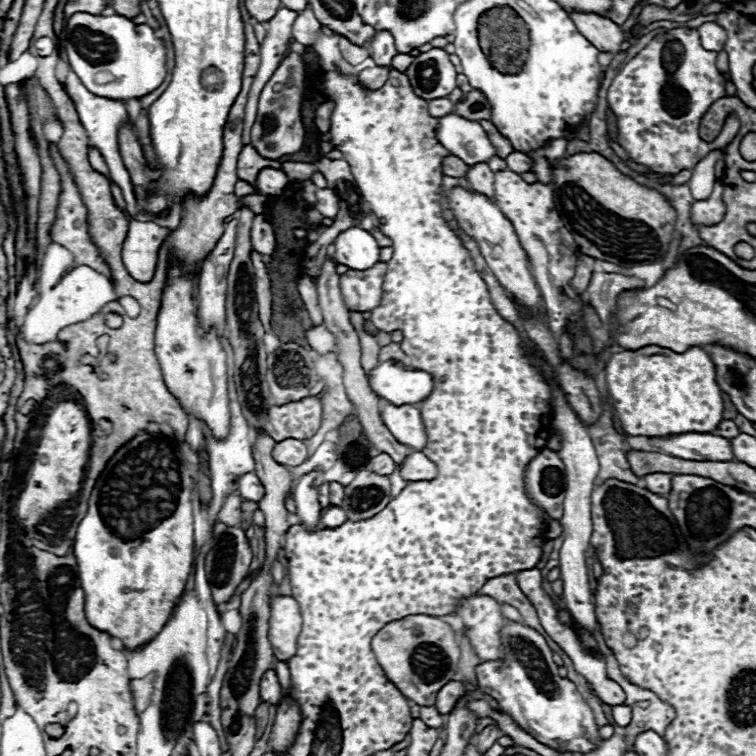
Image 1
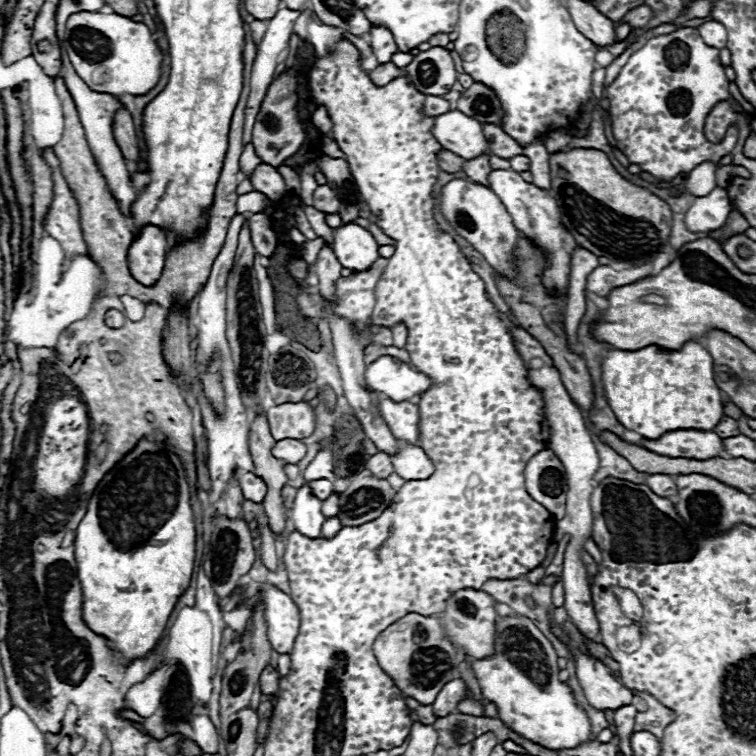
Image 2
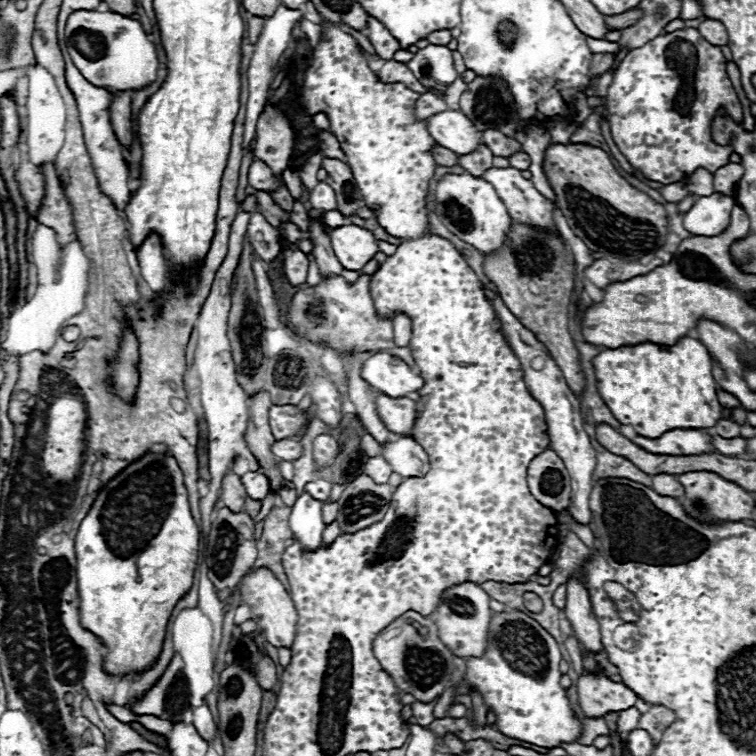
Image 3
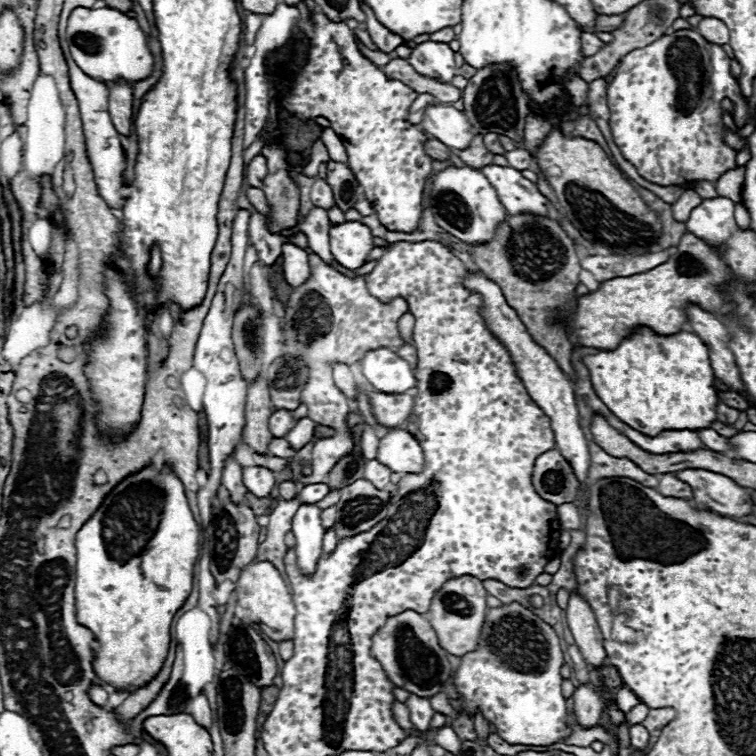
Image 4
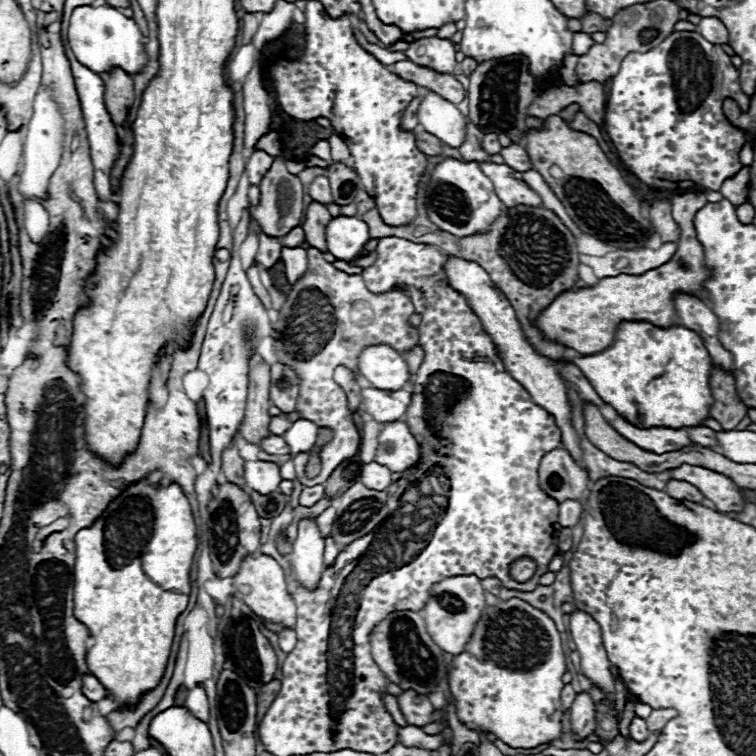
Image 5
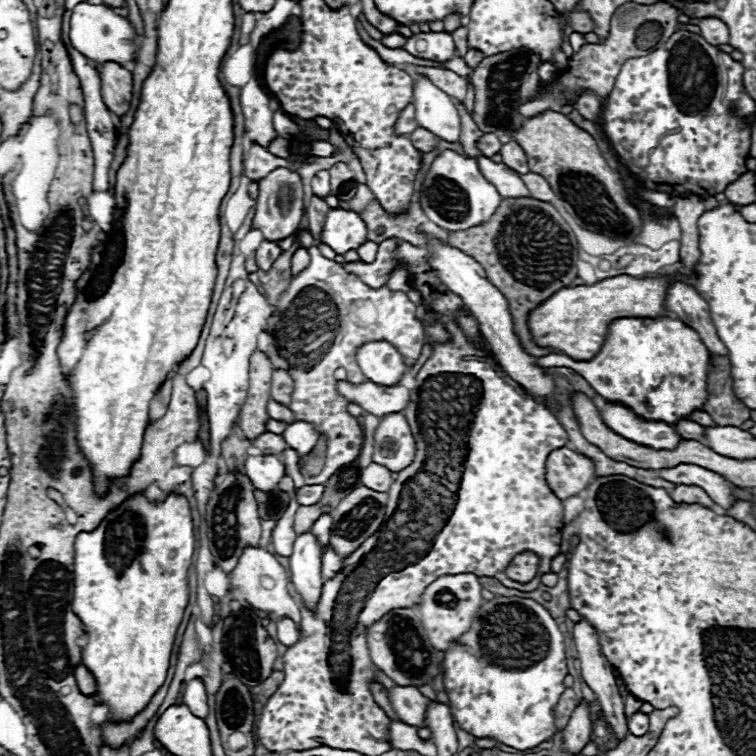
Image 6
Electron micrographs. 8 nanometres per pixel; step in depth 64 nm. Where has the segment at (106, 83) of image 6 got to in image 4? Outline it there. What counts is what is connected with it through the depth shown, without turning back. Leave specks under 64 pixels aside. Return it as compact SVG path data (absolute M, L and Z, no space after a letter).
M118 80L118 82L108 82L108 112L112 118L114 128L128 136L130 134L130 126L132 126L132 84L126 80Z

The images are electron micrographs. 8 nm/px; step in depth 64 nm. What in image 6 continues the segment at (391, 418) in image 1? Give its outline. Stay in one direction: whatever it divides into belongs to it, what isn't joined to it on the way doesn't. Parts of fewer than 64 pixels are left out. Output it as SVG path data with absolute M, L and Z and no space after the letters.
M348 380L336 382L338 394L346 398L346 402L354 402L366 412L374 416L386 416L392 412L402 412L410 402L410 390L404 386L378 386L370 380L360 384L352 384Z

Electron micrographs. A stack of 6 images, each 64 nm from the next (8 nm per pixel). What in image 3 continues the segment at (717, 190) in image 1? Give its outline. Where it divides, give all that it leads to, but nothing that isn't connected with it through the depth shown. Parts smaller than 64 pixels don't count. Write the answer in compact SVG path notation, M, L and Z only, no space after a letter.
M718 192L712 196L698 196L696 204L684 216L684 226L694 236L718 236L728 228L734 204L734 198Z

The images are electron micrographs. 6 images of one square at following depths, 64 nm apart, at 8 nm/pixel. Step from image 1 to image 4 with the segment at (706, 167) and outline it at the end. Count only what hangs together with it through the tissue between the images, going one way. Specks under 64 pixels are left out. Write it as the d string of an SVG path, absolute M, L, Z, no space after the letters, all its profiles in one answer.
M694 182L692 188L694 188L702 198L716 198L716 196L718 196L716 188L714 188L710 182Z

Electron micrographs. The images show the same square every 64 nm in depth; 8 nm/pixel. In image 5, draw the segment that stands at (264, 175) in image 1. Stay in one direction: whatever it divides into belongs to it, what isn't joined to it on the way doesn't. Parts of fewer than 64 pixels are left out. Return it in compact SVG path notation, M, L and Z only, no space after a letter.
M254 150L250 154L250 158L246 160L246 176L250 180L250 184L260 184L260 180L264 178L264 174L270 170L274 158L262 150Z

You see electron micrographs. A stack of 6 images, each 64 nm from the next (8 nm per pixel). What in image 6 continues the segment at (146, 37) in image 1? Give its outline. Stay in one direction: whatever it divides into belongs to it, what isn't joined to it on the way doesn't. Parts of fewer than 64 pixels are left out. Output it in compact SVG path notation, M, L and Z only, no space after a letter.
M80 2L72 10L70 18L70 42L72 46L82 52L86 58L94 58L98 62L118 62L126 64L134 60L136 48L130 44L124 44L124 40L134 40L138 34L134 32L132 24L118 16L112 8L106 4L90 4L90 2Z

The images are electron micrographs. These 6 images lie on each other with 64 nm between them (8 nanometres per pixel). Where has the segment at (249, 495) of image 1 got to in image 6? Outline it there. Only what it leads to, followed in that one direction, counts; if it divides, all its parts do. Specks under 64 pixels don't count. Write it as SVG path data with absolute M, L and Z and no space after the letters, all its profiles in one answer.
M248 456L246 474L258 490L274 490L284 476L284 464L276 456Z

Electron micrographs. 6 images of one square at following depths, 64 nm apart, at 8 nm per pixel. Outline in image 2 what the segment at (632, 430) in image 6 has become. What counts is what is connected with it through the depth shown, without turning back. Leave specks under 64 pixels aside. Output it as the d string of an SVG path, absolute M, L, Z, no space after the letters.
M672 430L656 440L642 438L642 446L656 454L670 454L670 458L724 456L722 438L714 432L702 432L702 430Z

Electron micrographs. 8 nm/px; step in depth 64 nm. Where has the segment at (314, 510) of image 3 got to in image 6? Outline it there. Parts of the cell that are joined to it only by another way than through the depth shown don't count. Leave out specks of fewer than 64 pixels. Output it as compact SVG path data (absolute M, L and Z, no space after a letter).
M306 532L296 538L294 552L290 556L290 572L292 584L302 604L308 610L316 610L324 580L322 580L322 548L312 532Z

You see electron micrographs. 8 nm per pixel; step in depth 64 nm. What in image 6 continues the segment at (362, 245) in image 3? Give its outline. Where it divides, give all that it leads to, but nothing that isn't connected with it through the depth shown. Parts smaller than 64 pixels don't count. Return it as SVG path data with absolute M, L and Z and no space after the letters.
M330 208L324 220L324 228L320 240L328 244L336 254L344 254L348 250L356 250L366 242L368 228L360 214L344 208Z

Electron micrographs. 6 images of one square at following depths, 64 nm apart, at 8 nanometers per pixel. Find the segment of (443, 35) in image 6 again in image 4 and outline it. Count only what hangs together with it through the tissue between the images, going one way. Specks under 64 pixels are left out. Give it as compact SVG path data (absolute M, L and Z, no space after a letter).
M422 42L416 44L408 56L408 62L424 76L438 78L444 82L450 82L454 74L454 50L446 42Z

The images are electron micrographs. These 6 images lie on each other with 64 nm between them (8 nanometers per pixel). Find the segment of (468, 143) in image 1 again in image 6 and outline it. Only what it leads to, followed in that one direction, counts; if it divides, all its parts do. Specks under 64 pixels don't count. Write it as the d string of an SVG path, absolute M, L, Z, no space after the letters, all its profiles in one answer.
M426 76L414 78L414 108L420 128L430 130L438 138L456 142L460 138L460 116L452 98L436 88Z

